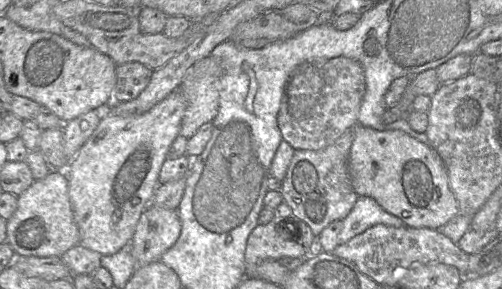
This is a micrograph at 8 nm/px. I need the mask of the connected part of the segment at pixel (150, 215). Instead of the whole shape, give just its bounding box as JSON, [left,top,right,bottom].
[129,204,181,267]

